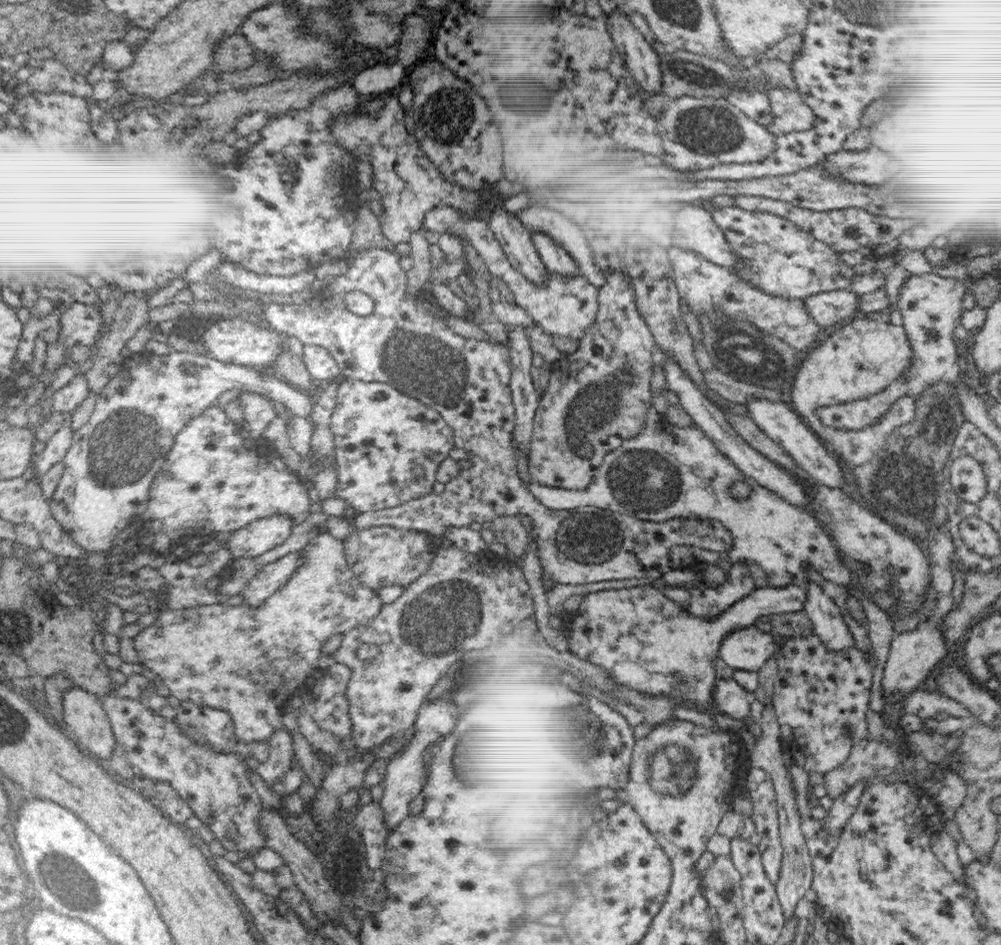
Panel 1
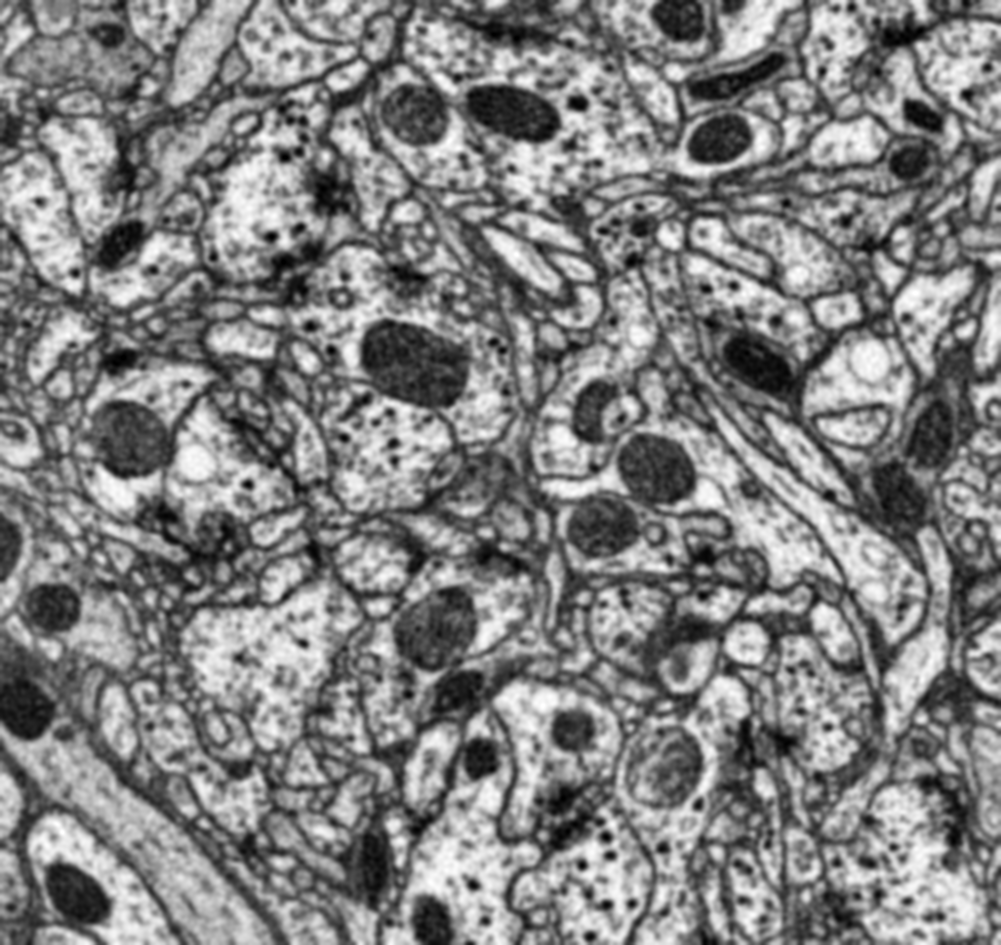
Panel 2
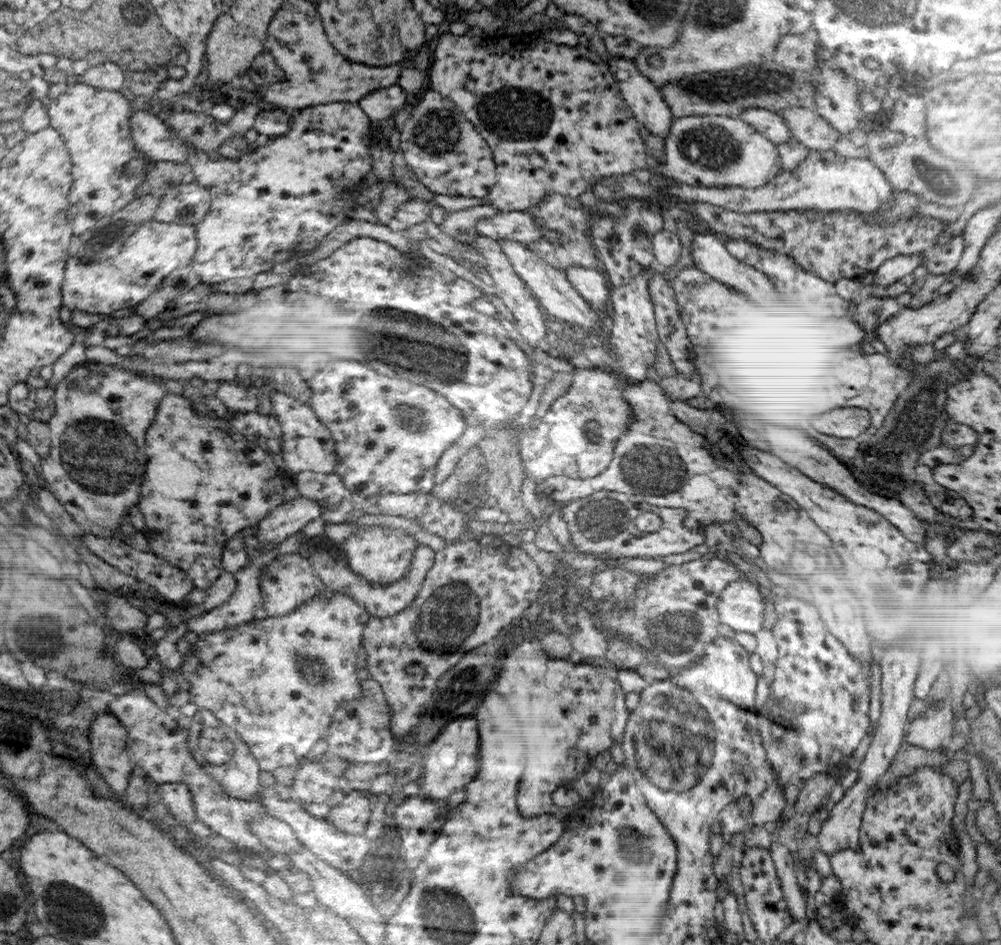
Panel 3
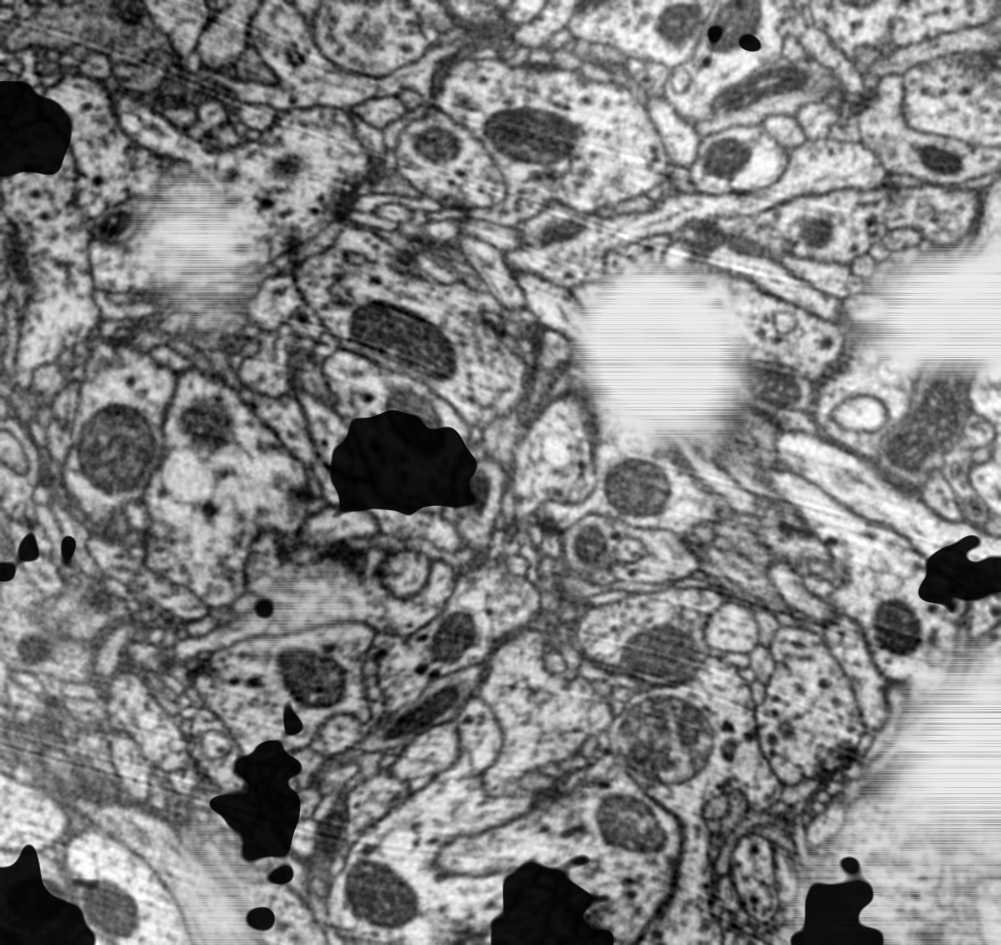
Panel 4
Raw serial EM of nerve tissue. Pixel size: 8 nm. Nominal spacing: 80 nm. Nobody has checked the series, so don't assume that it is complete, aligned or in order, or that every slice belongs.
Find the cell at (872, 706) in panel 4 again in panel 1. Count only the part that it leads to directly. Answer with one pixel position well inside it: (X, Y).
(829, 627)

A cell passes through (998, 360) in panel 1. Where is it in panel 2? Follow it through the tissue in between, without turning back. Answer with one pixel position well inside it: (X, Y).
(1000, 314)

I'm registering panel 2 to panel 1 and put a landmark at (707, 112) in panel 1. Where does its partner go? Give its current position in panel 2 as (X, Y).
(716, 122)

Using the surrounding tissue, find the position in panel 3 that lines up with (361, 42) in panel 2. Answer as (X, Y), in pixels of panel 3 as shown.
(394, 67)

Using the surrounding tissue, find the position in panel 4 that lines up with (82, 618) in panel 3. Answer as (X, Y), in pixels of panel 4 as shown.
(80, 632)

